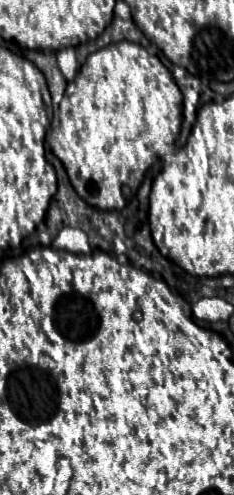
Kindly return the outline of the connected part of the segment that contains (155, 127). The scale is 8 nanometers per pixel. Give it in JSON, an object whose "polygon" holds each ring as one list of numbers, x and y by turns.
{"polygon":[[135,42,109,44,93,52,81,66,77,78,67,85,59,105,59,126,53,132,50,130,45,139,45,157,47,148,53,150,53,154,65,164,75,190,123,190,123,186,137,190,145,170,153,164,153,158,159,158,161,151,165,152,165,146,168,149,173,146,183,120,181,106,181,90,155,54,149,54]]}

